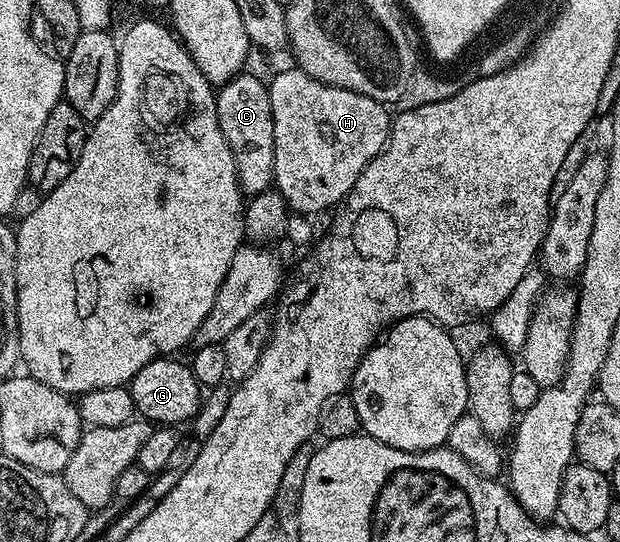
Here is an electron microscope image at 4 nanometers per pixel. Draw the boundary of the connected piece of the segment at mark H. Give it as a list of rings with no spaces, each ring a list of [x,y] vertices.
[[[298,68],[275,75],[268,85],[275,135],[274,187],[292,213],[324,213],[344,201],[362,170],[388,143],[388,107],[380,100],[319,82]]]

